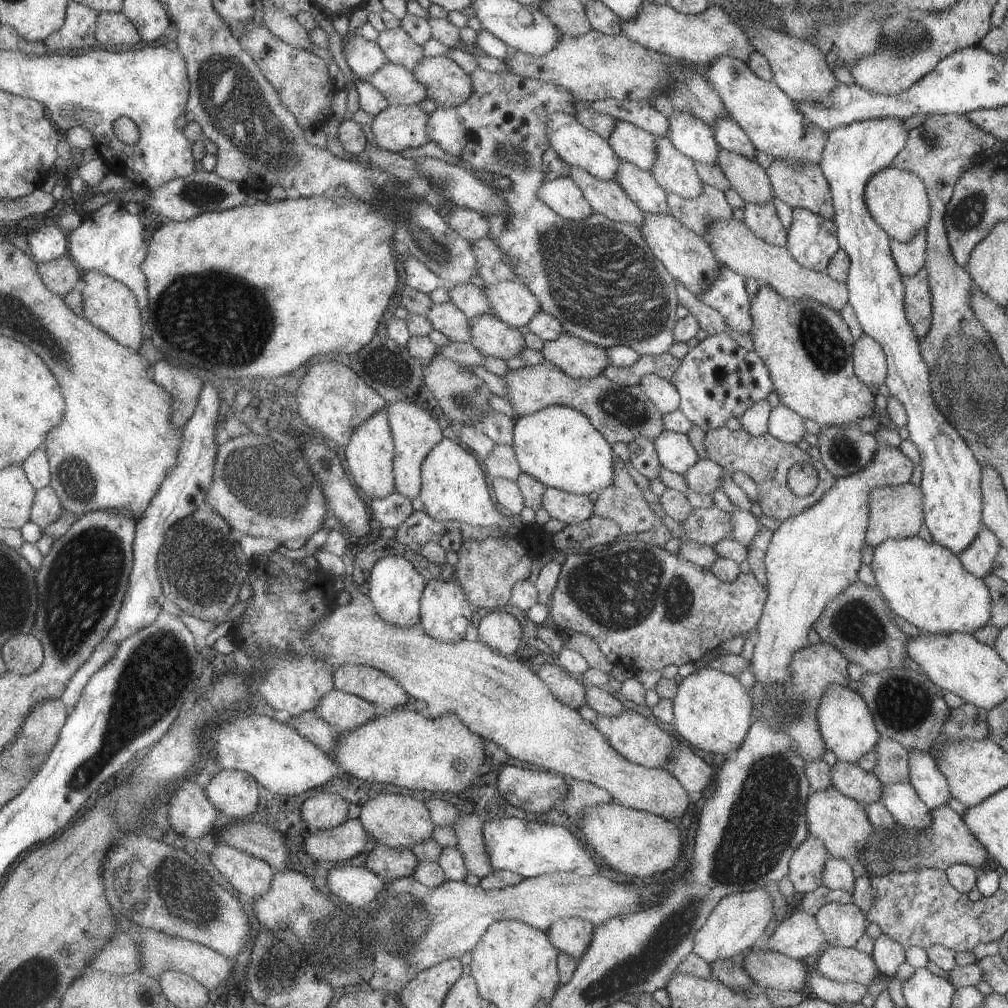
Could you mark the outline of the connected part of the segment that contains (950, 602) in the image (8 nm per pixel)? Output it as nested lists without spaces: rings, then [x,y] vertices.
[[[917,535],[885,539],[874,548],[870,563],[877,590],[888,608],[930,633],[971,633],[988,624],[989,591],[982,579],[962,567],[955,553],[940,544],[927,543]]]

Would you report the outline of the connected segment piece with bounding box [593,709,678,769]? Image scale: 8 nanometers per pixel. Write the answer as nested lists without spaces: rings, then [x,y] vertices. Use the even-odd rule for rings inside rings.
[[[625,709],[619,716],[597,715],[593,724],[617,754],[645,768],[664,768],[669,753],[678,745],[672,736],[664,733],[642,715],[629,709]]]

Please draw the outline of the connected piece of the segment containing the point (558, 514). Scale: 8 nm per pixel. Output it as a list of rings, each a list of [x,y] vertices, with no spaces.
[[[545,487],[542,506],[550,518],[561,520],[566,525],[579,524],[592,515],[592,503],[587,495],[576,495],[553,487]]]

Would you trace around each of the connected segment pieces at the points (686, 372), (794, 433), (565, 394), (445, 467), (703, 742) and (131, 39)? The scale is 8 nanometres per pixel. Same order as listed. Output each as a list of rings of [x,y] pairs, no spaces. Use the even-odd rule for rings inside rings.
[[[726,333],[708,336],[690,348],[668,381],[679,393],[678,409],[703,431],[722,427],[728,418],[738,418],[773,389],[767,367],[757,353],[740,347]]]
[[[779,403],[769,411],[768,433],[785,444],[795,445],[805,433],[802,421],[793,409]]]
[[[549,361],[536,365],[524,365],[507,371],[501,380],[505,382],[505,396],[509,406],[522,417],[533,414],[549,405],[565,405],[582,412],[591,426],[609,443],[630,443],[637,437],[653,440],[662,430],[661,413],[637,385],[621,386],[599,373],[590,379],[572,379]]]
[[[446,437],[429,453],[424,462],[423,488],[420,496],[426,504],[426,511],[438,521],[459,521],[472,526],[490,526],[492,528],[496,526],[507,534],[520,535],[522,530],[513,526],[513,523],[508,526],[507,518],[499,510],[495,510],[491,494],[489,494],[489,486],[485,484],[485,474],[477,459],[474,454],[469,454],[461,444]]]
[[[711,667],[697,669],[682,678],[672,700],[672,711],[672,724],[683,740],[695,749],[722,755],[741,746],[754,717],[750,692],[733,675]]]
[[[123,12],[98,13],[98,27],[96,32],[98,42],[106,46],[137,46],[142,40],[140,29]]]

